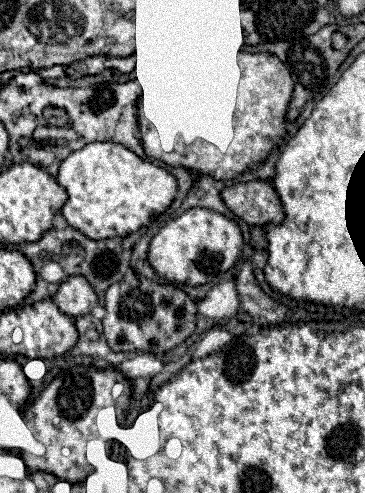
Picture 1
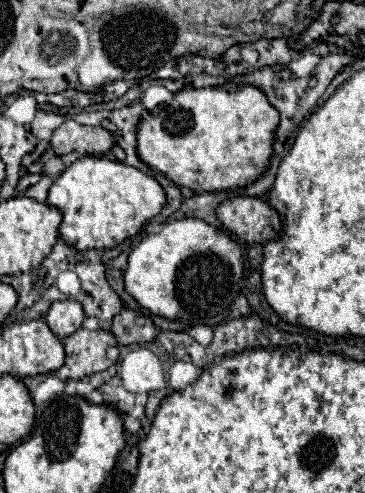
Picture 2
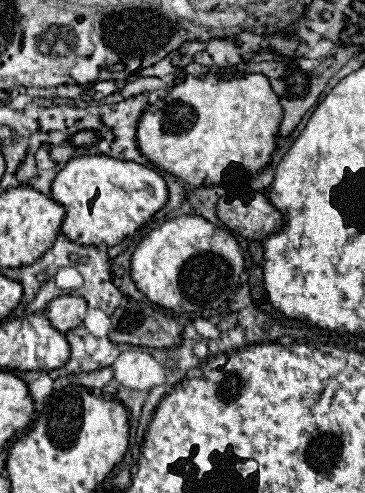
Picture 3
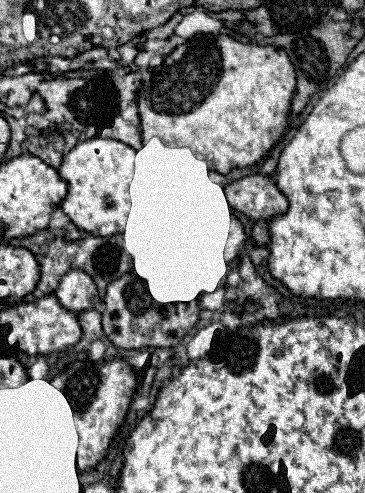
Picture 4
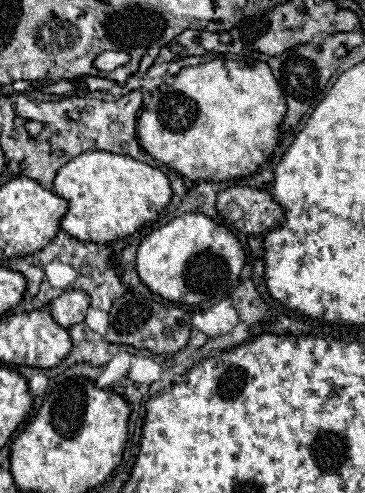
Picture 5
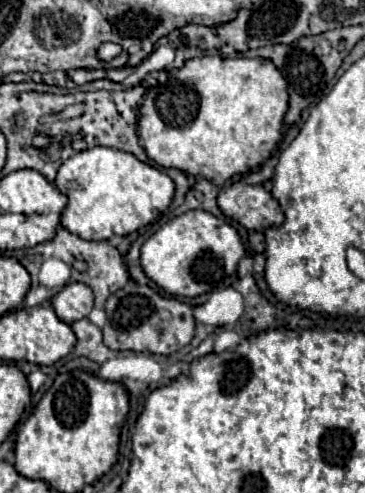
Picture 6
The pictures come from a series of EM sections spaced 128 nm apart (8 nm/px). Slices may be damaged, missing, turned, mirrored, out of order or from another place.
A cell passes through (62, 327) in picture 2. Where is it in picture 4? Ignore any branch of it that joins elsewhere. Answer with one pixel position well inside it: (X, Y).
(77, 293)

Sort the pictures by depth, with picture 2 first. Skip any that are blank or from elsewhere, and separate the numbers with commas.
2, 3, 5, 6, 1, 4

